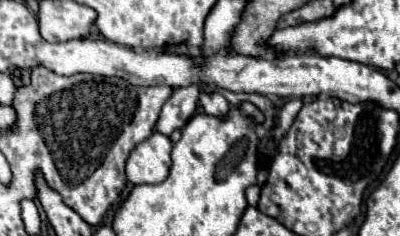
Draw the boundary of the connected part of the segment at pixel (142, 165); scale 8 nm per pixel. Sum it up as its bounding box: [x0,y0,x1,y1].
[125,132,171,184]

